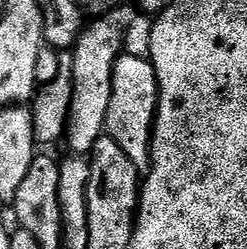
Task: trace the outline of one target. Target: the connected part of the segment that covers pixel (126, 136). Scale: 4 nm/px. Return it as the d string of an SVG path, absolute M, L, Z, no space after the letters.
M125 54L119 56L114 73L112 74L112 98L108 102L108 118L106 119L105 135L111 136L128 154L132 166L138 168L139 173L145 174L150 170L150 143L154 137L154 119L158 113L158 79L156 70L151 66L149 60L144 58L132 58Z

